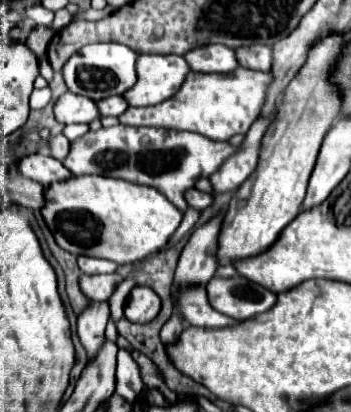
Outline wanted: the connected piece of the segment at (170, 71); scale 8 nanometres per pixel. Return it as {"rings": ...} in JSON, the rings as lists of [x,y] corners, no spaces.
{"rings":[[[145,56],[137,58],[137,82],[123,98],[131,106],[155,106],[171,98],[183,84],[189,66],[183,56]]]}

